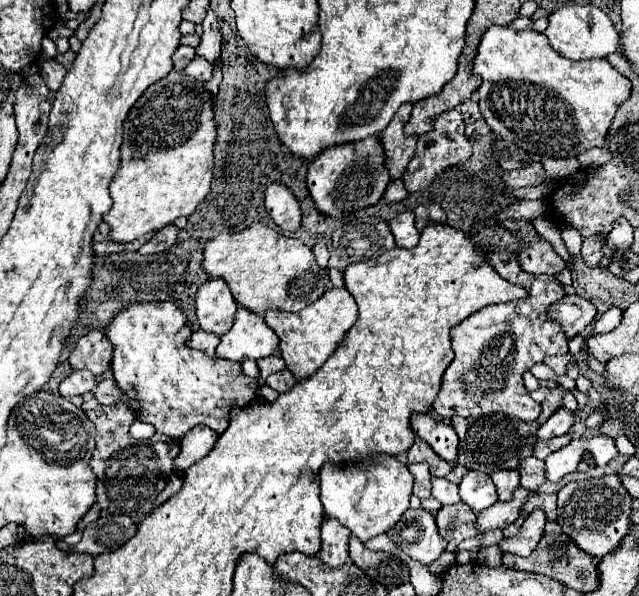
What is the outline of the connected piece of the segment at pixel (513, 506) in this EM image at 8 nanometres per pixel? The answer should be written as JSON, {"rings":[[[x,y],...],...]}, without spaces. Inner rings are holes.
{"rings":[[[519,487],[515,491],[515,497],[511,501],[497,501],[491,507],[487,507],[487,511],[477,513],[477,535],[473,539],[467,539],[463,543],[459,543],[459,551],[473,551],[481,547],[481,541],[485,537],[487,531],[491,529],[505,529],[507,525],[511,525],[517,517],[519,517],[519,509],[527,499],[527,491],[523,487]]]}

